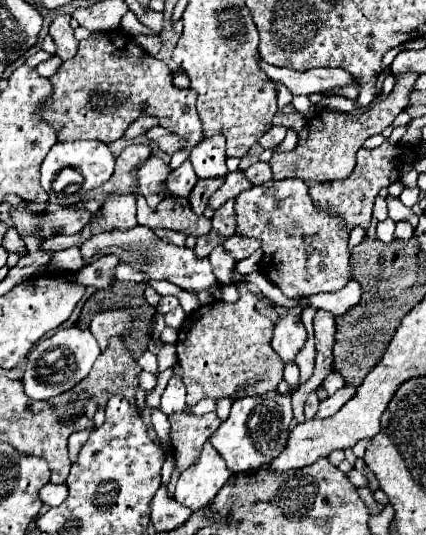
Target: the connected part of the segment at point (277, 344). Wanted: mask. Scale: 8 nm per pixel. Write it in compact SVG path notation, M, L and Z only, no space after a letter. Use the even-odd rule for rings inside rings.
M300 307L290 309L290 313L284 319L280 319L274 329L272 347L284 363L296 363L296 355L306 343L306 329L300 321L300 313Z

